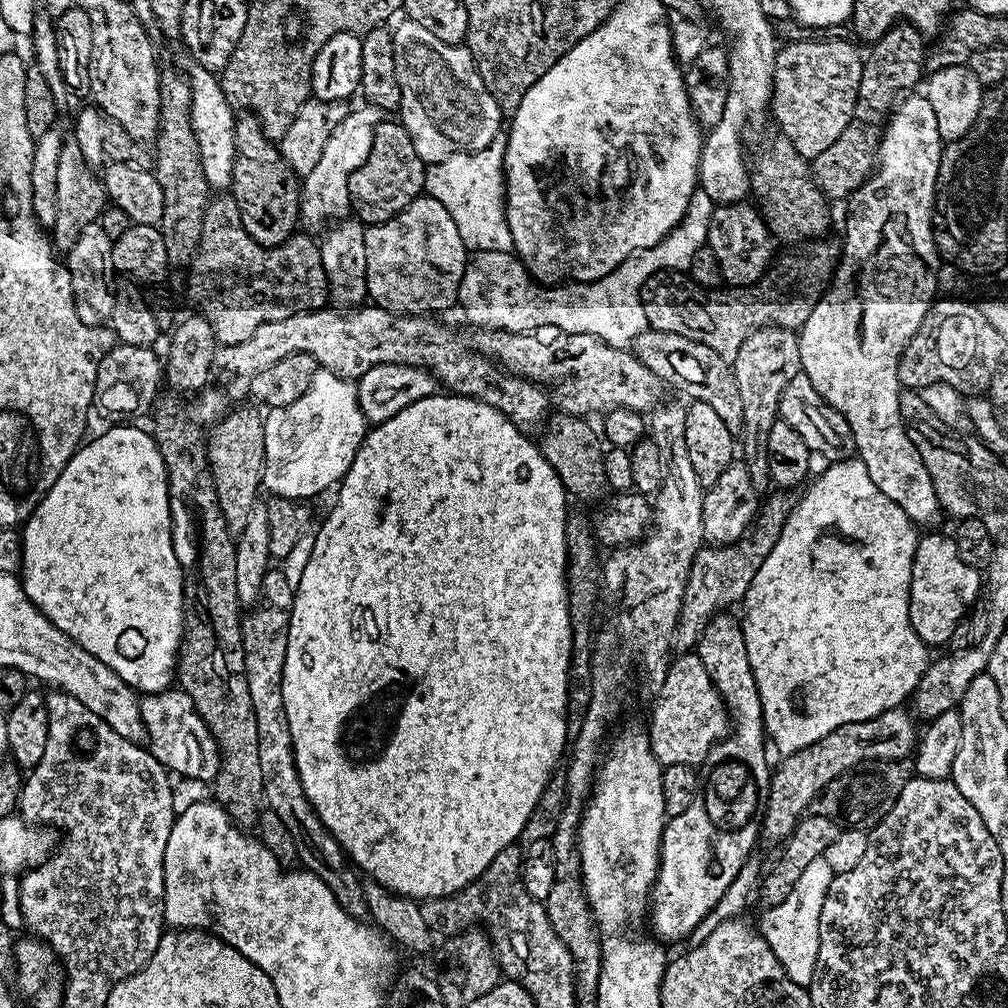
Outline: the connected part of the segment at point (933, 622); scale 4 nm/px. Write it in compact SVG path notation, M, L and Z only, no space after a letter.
M940 532L929 536L921 535L916 542L916 553L912 556L912 577L908 591L908 613L910 626L923 644L947 645L954 630L969 615L976 603L976 595L982 592L982 576L962 562L958 556L958 546L953 537Z

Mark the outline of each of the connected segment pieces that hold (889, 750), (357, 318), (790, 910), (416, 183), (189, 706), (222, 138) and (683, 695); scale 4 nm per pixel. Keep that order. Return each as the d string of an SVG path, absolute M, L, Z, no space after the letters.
M907 707L891 708L874 720L850 722L802 750L787 753L777 768L775 765L770 776L766 803L762 808L763 839L765 836L768 840L787 841L796 829L800 817L809 811L808 803L815 798L816 792L822 791L831 780L838 779L843 772L851 773L857 766L868 761L907 761L918 743L918 728L916 732L915 723L917 724L917 721Z
M321 306L311 312L299 312L298 314L294 314L290 318L282 318L278 322L274 322L273 324L263 324L262 326L258 326L258 330L254 330L254 334L250 337L241 339L239 343L232 342L232 345L229 346L228 349L217 351L215 357L215 363L217 365L225 364L228 368L245 368L248 374L253 372L257 372L258 370L266 370L266 366L271 366L272 363L278 362L278 358L286 358L286 354L290 354L291 352L301 352L302 354L310 354L310 358L314 358L316 360L317 365L323 371L332 372L336 376L342 377L343 380L350 380L350 381L357 381L360 379L362 374L366 374L366 370L374 370L374 366L378 366L379 364L405 364L406 366L414 366L415 368L425 368L427 372L432 373L433 376L436 377L437 381L441 385L444 384L449 393L453 396L469 396L471 400L481 400L486 406L494 406L498 409L498 411L505 416L507 420L511 424L516 425L517 428L524 430L527 429L527 424L536 424L545 419L549 415L550 410L548 410L548 400L550 404L550 396L545 389L541 388L538 384L533 384L530 380L523 380L521 376L514 376L511 372L504 371L503 368L500 367L499 364L496 363L494 360L489 360L487 356L484 356L482 353L473 350L471 347L463 348L462 345L456 341L456 336L454 333L451 332L450 329L447 328L444 324L439 324L439 319L436 318L388 318L392 320L372 320L372 312L373 309L368 306L361 306L355 310L333 310L331 307L328 306Z
M823 858L810 862L806 870L794 882L794 890L786 894L782 902L771 905L764 916L764 921L758 924L764 941L774 950L778 962L786 970L786 974L796 984L811 985L816 975L816 955L818 954L818 918L822 914L822 902L826 898L826 890L830 886L834 873L830 870L830 862Z
M392 118L381 119L374 130L374 142L366 162L352 172L348 183L349 202L355 219L365 226L371 226L384 223L406 210L425 191L425 169L424 160L418 158L418 150L414 150L414 142L403 124Z
M171 688L145 695L140 703L140 719L144 724L148 749L164 768L180 778L200 779L205 783L215 781L220 769L217 742L183 689Z
M193 65L192 70L188 72L189 76L189 84L191 86L191 128L194 130L195 138L198 140L198 148L199 148L199 156L202 158L202 168L203 174L206 175L206 180L209 184L209 187L214 190L226 190L229 189L232 185L232 178L233 178L233 168L234 168L234 154L236 151L234 150L234 130L236 129L236 112L232 105L229 103L228 99L225 96L225 92L221 88L221 84L219 81L219 77L210 71L206 71L204 67L200 65Z
M685 652L668 668L656 705L652 708L652 725L646 728L652 752L661 765L690 764L703 765L709 750L719 744L730 731L730 717L724 700L712 684L702 658L695 652Z

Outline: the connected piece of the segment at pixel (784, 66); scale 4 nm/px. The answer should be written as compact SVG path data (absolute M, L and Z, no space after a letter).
M809 38L788 42L777 51L772 83L772 102L770 113L776 119L778 132L794 144L798 154L813 158L822 154L834 140L842 134L854 114L855 100L858 98L859 82L862 77L864 61L859 52L848 40L815 40Z

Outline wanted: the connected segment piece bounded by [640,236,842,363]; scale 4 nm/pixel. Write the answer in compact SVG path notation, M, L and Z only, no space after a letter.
M828 236L817 239L810 245L809 256L784 256L771 267L771 270L757 284L749 287L721 286L715 289L703 288L694 283L683 271L661 271L653 274L641 288L641 306L644 311L644 323L654 331L668 331L670 334L680 334L685 338L693 339L698 343L705 343L711 349L716 350L728 363L736 359L739 347L755 327L754 315L762 315L769 308L776 312L784 304L784 298L788 297L789 308L800 314L806 314L824 295L825 289L831 283L835 275L836 265L839 263L842 251L841 243Z

